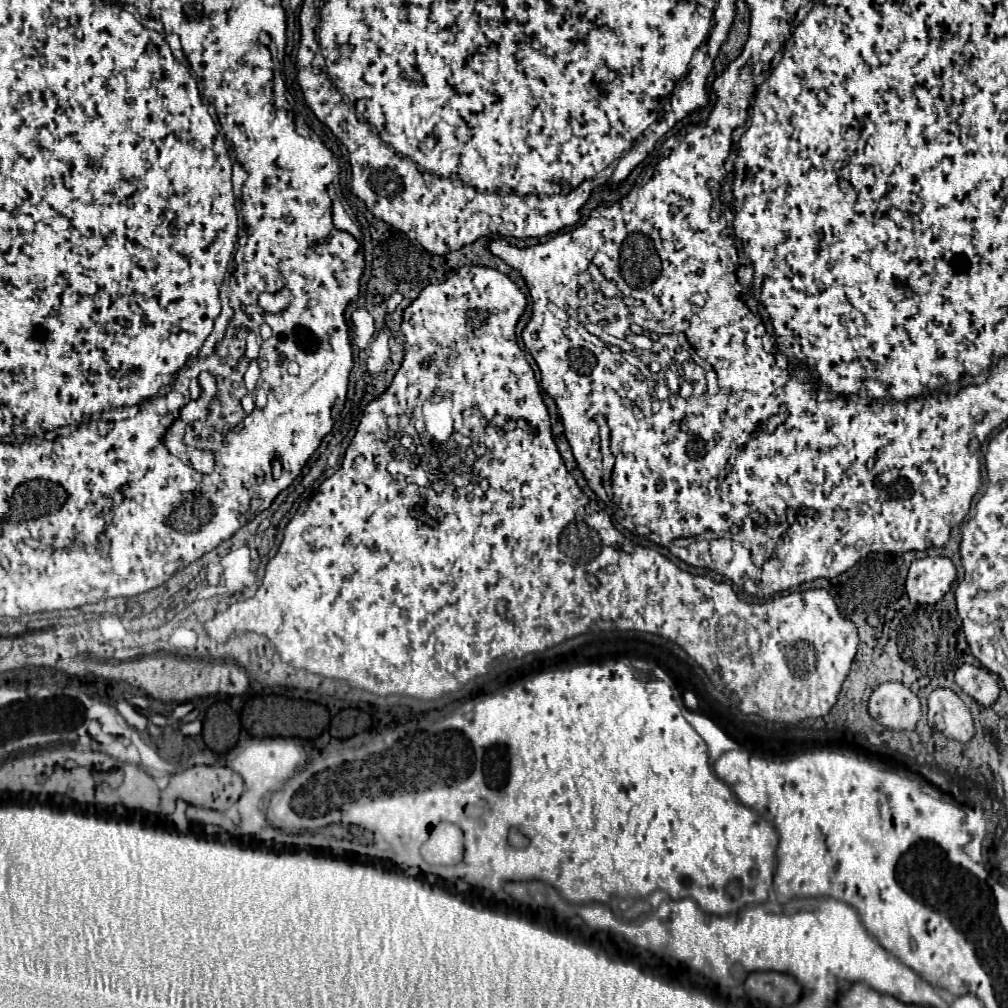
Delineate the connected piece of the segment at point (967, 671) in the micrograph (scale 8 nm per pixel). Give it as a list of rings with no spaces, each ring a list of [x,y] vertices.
[[[974,665],[958,667],[956,683],[966,695],[970,695],[974,701],[978,701],[984,707],[994,705],[1000,695],[1000,685],[996,675],[984,667],[974,667]]]

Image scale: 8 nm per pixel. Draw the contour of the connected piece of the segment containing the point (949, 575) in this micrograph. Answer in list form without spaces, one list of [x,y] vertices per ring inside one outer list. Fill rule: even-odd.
[[[922,557],[910,565],[906,593],[912,603],[936,603],[948,593],[954,579],[956,567],[948,557]]]

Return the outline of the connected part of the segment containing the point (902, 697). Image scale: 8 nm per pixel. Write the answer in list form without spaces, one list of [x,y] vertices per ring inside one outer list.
[[[888,681],[874,689],[868,711],[888,729],[914,729],[920,719],[920,701],[904,683]]]

